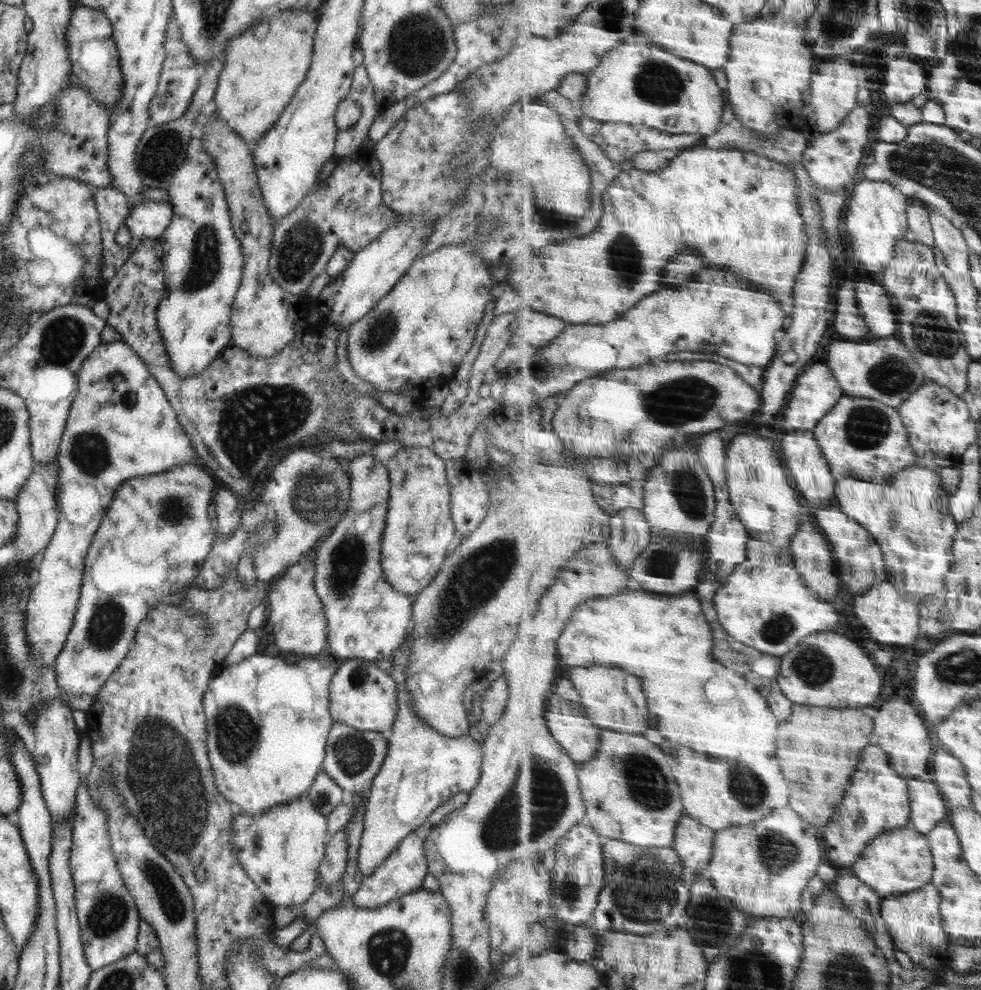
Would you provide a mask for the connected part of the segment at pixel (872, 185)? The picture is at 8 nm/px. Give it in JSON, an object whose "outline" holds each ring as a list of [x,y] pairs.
{"outline":[[[861,178],[853,192],[847,213],[847,230],[853,237],[856,256],[868,272],[884,272],[897,255],[898,241],[910,230],[910,197],[897,186],[884,181]]]}

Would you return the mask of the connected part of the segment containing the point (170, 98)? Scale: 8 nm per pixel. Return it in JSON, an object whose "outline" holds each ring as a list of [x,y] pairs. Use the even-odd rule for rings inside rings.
{"outline":[[[175,18],[168,24],[168,36],[166,36],[166,56],[163,62],[162,72],[158,80],[158,87],[154,98],[149,104],[149,115],[154,124],[164,124],[180,119],[186,112],[190,112],[193,94],[198,87],[200,78],[196,74],[196,61],[191,58],[186,50],[186,44],[180,38],[178,24]]]}

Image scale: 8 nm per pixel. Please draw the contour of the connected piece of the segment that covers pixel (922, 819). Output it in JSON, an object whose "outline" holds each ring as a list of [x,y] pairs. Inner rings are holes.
{"outline":[[[909,779],[909,789],[913,798],[912,825],[924,834],[932,833],[948,816],[940,785],[935,780]]]}

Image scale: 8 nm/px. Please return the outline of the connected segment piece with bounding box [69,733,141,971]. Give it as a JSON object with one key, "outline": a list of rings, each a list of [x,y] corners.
{"outline":[[[85,733],[81,737],[78,751],[79,775],[82,781],[77,788],[69,865],[73,874],[83,951],[88,966],[92,971],[96,971],[118,962],[121,958],[126,958],[136,950],[141,918],[118,870],[107,833],[106,815],[93,803],[87,791],[87,774],[94,766],[94,757],[91,753],[90,739]]]}

